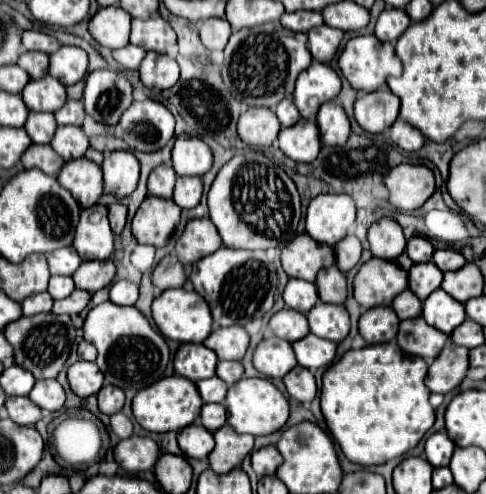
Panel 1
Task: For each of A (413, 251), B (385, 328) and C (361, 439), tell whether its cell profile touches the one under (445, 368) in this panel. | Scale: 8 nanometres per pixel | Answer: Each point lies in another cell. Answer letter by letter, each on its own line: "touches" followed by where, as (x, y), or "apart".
A: apart
B: apart
C: touches (425, 378)

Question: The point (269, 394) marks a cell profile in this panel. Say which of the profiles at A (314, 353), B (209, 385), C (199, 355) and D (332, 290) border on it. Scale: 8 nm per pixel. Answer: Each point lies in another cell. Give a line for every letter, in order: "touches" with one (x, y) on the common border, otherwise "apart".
A: apart
B: touches (225, 394)
C: apart
D: apart

